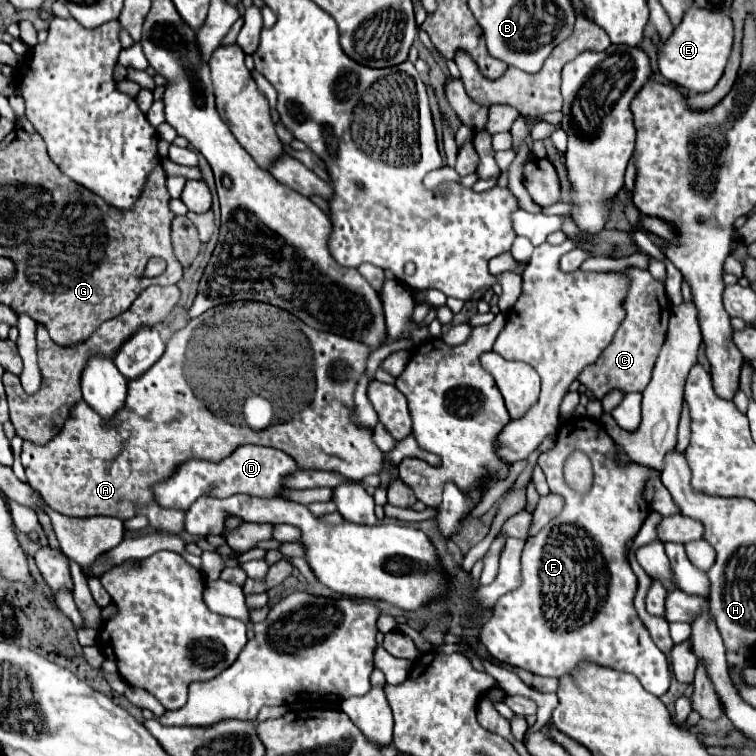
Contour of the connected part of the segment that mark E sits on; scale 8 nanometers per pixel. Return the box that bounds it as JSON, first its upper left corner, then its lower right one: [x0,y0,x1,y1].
[658,7,734,93]

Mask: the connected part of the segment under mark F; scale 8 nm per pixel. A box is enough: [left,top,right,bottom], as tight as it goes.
[480,417,670,697]

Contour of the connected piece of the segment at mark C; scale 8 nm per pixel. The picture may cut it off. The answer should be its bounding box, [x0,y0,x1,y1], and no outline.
[580,267,670,399]

